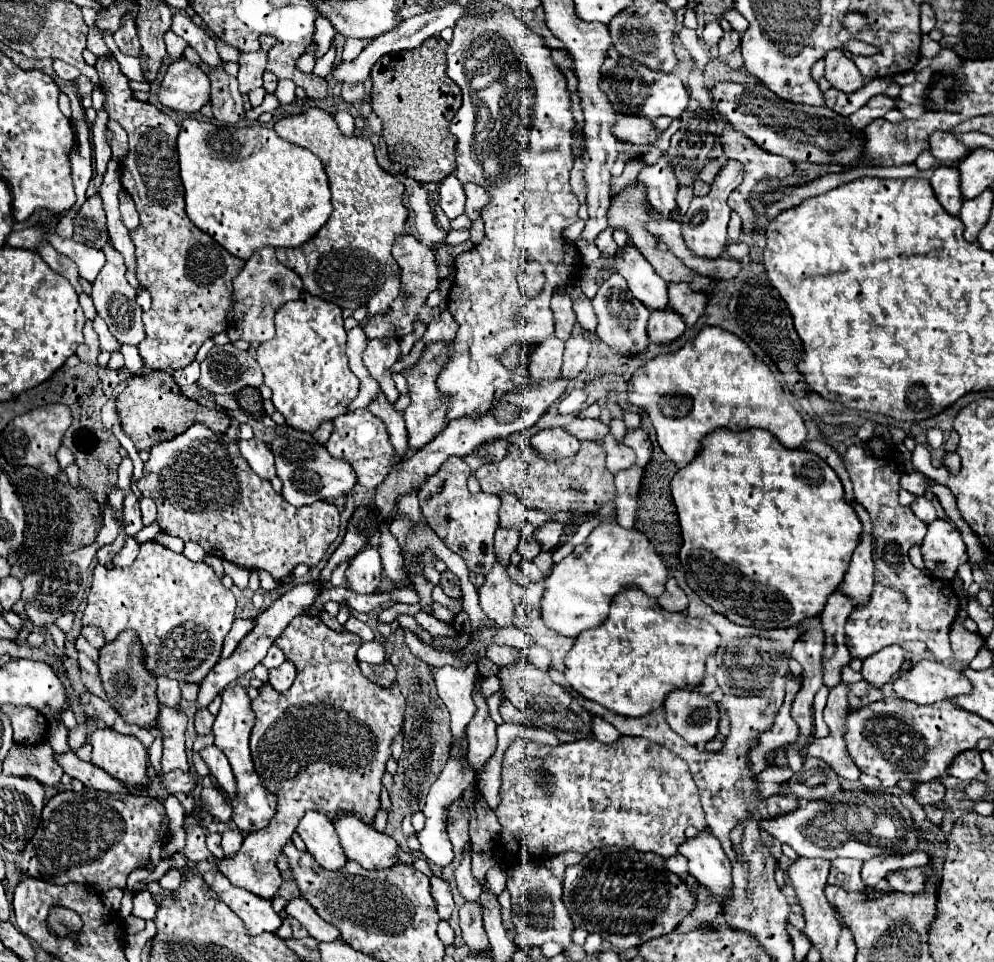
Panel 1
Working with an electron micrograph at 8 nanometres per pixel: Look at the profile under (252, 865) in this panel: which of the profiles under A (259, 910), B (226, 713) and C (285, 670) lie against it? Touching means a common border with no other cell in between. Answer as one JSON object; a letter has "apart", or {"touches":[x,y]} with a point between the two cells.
{"A":{"touches":[241,887]},"B":{"touches":[258,774]},"C":{"touches":[292,682]}}

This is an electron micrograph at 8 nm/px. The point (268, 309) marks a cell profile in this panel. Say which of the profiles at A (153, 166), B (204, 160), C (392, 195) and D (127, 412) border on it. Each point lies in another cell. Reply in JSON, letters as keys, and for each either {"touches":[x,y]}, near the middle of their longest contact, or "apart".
{"A":{"touches":[233,295]},"B":{"touches":[261,247]},"C":{"touches":[289,268]},"D":"apart"}

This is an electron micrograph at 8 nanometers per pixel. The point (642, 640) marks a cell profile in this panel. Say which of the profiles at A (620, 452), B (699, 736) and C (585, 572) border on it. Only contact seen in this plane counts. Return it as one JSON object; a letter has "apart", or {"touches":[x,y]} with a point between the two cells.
{"A":"apart","B":{"touches":[675,689]},"C":{"touches":[610,604]}}

